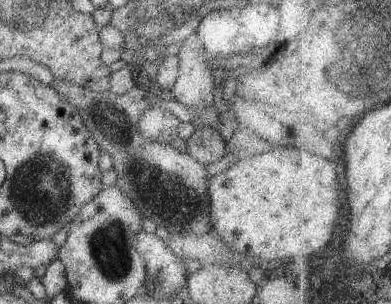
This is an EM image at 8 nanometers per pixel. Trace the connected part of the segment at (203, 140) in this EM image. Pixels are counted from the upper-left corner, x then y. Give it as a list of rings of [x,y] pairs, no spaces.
[[[212,127],[196,129],[187,145],[187,153],[204,166],[222,159],[227,151],[220,131]]]

